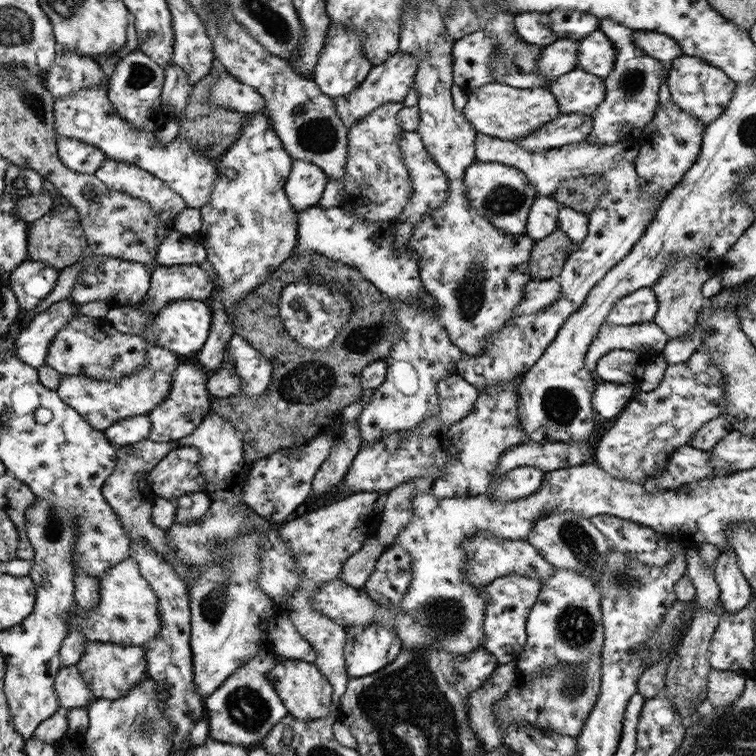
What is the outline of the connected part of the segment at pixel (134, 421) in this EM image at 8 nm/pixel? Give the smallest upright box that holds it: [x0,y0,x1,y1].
[103,414,152,447]

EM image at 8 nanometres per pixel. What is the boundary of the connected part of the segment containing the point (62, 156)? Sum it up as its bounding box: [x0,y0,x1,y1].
[57,137,107,175]

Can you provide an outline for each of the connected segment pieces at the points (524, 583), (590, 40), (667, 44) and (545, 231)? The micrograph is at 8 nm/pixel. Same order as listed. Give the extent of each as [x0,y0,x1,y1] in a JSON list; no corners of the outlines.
[[483,573,543,665],[577,29,614,80],[633,30,683,61],[525,196,560,240]]

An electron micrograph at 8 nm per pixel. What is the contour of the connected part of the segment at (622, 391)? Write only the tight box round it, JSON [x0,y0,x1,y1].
[591,381,638,420]

